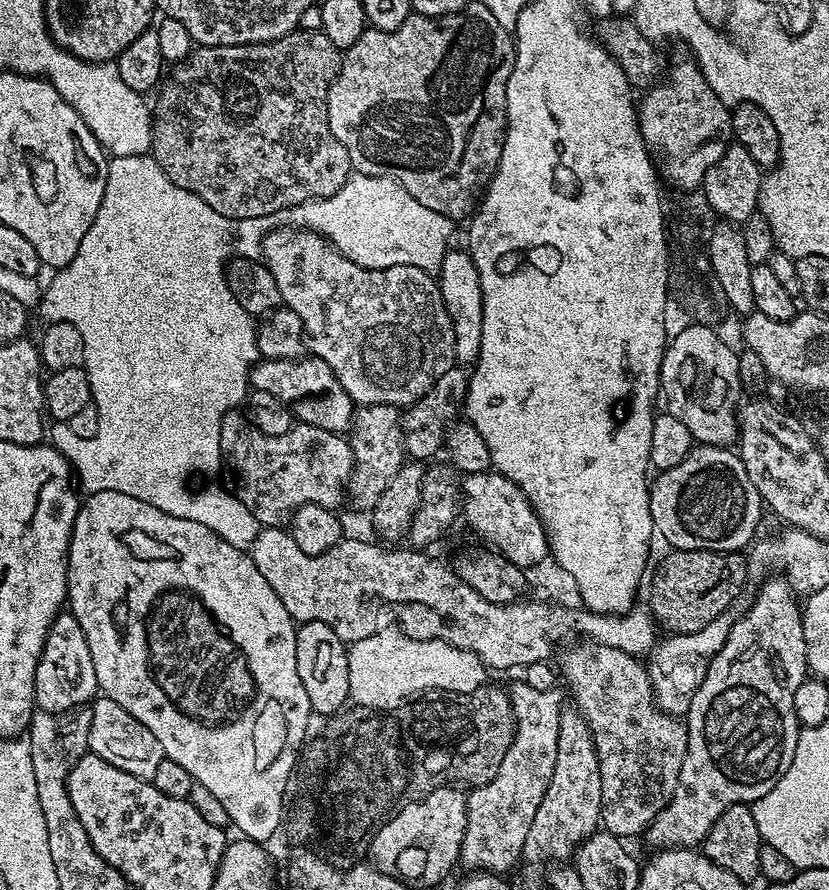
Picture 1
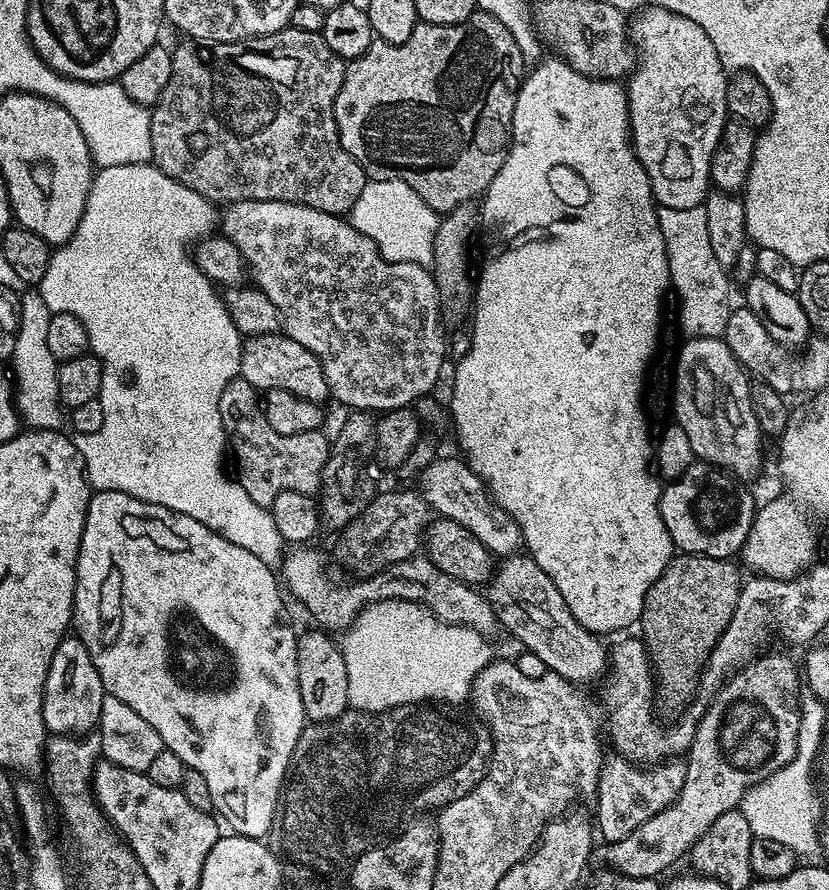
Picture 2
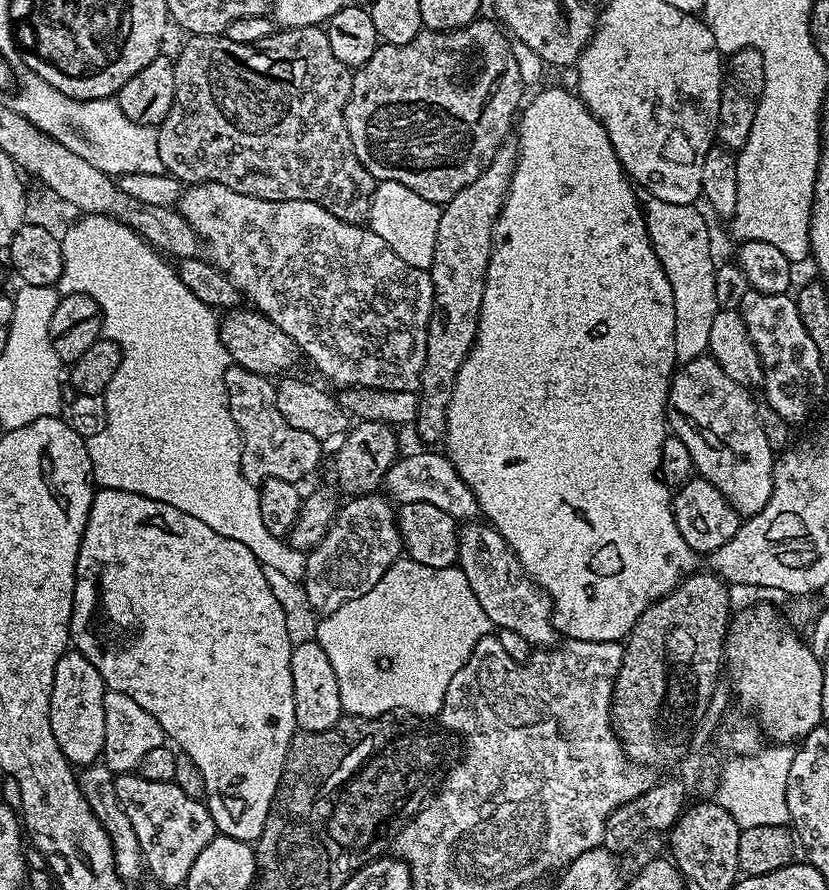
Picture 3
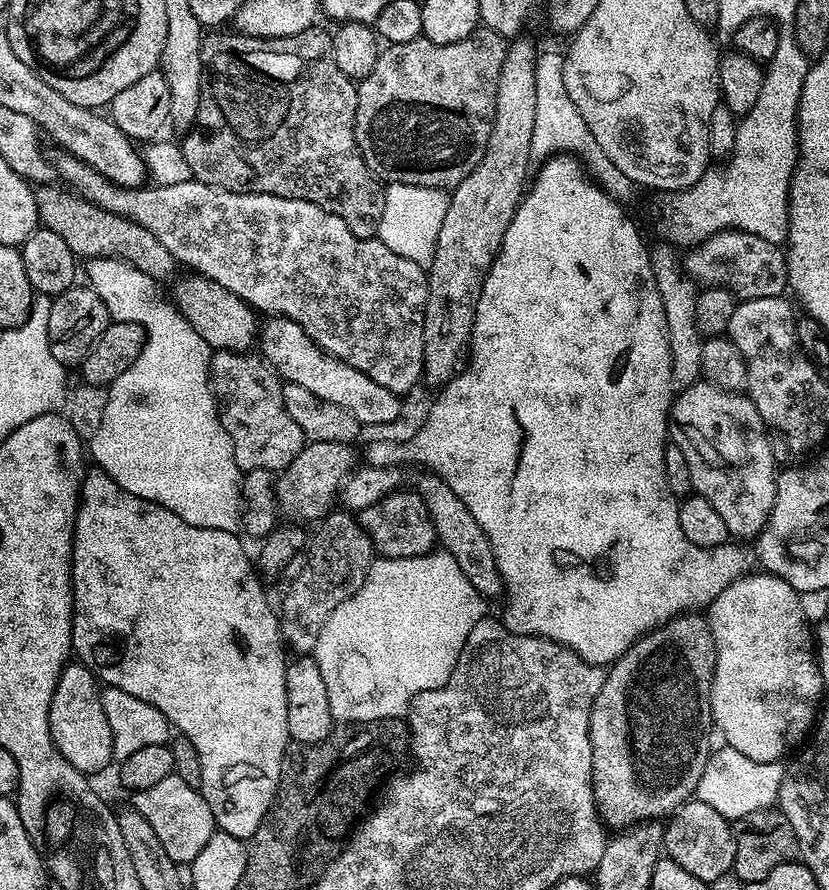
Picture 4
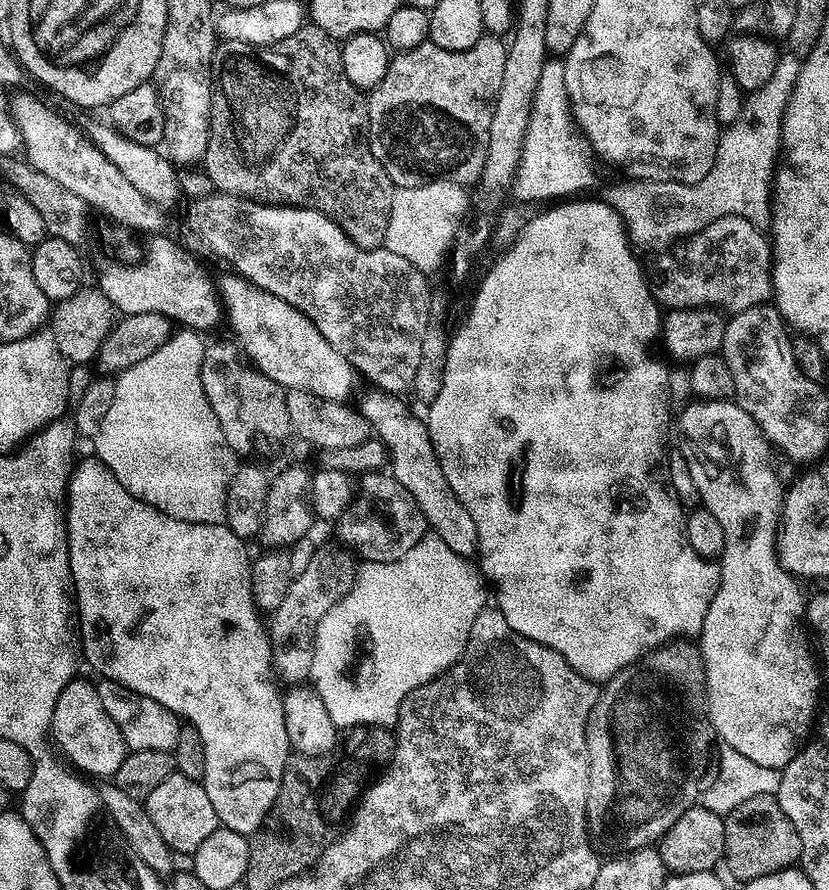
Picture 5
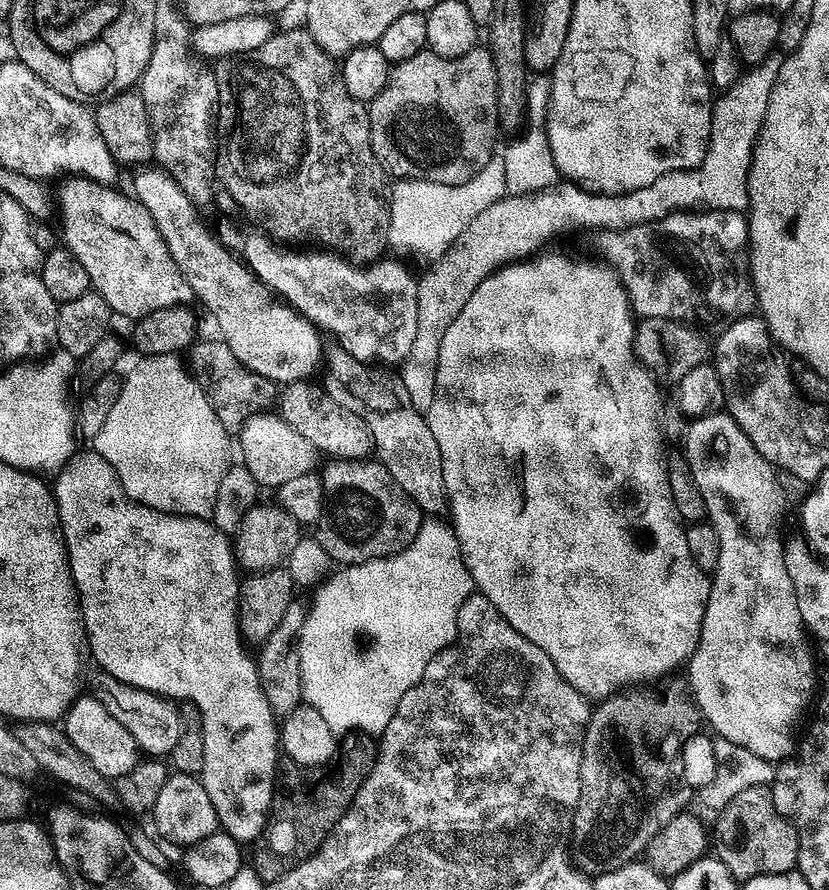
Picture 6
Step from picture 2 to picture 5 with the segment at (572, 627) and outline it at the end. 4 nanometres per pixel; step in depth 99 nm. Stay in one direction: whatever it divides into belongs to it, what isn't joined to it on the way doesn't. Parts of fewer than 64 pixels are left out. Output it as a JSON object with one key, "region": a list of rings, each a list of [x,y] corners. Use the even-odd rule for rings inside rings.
{"region":[[[368,390],[358,401],[360,413],[372,428],[373,433],[387,448],[387,459],[390,461],[390,474],[406,490],[410,490],[410,498],[418,502],[418,510],[426,518],[429,529],[438,538],[454,550],[454,554],[465,558],[477,555],[478,530],[474,530],[474,518],[466,514],[466,506],[458,502],[454,490],[446,482],[446,474],[442,474],[442,462],[438,462],[438,454],[432,445],[428,433],[428,425],[420,420],[403,404],[399,395],[381,390]]]}

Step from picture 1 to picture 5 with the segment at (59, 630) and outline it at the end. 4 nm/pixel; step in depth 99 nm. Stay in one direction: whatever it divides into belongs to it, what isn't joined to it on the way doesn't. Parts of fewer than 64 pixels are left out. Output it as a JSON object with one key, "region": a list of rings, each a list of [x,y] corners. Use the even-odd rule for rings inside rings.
{"region":[[[74,678],[58,694],[58,702],[54,706],[54,718],[50,729],[51,739],[68,755],[68,760],[76,768],[89,772],[96,778],[115,777],[118,766],[128,757],[128,744],[122,738],[122,730],[106,714],[102,702],[96,696],[93,681]]]}

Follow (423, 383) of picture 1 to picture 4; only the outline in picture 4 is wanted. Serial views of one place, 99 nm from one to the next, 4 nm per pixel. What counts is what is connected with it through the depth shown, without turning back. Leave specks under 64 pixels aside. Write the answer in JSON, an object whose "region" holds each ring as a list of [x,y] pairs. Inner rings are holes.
{"region":[[[64,154],[61,157],[61,160],[58,160],[59,171],[62,176],[69,180],[69,182],[67,181],[69,185],[77,186],[72,185],[79,192],[79,195],[99,205],[100,208],[115,213],[116,216],[125,216],[129,220],[146,226],[146,230],[150,230],[150,234],[154,234],[154,238],[158,238],[158,242],[162,242],[162,246],[166,246],[166,250],[170,250],[170,254],[174,254],[176,261],[183,267],[185,264],[186,267],[192,268],[188,270],[193,273],[218,282],[218,286],[226,286],[226,290],[230,290],[239,300],[245,300],[247,304],[252,305],[257,313],[268,312],[264,314],[284,316],[287,320],[298,322],[298,326],[313,339],[313,342],[321,350],[327,352],[330,356],[337,356],[342,362],[348,363],[356,370],[369,375],[374,382],[378,382],[387,390],[406,394],[415,384],[421,383],[424,375],[424,307],[428,297],[428,273],[421,265],[410,262],[410,258],[402,258],[402,254],[394,254],[394,250],[387,248],[378,238],[371,240],[358,238],[350,230],[350,226],[346,226],[346,222],[342,222],[342,218],[338,218],[333,212],[328,212],[325,208],[318,207],[317,204],[311,204],[309,200],[295,200],[294,198],[271,196],[261,192],[233,192],[230,188],[221,188],[219,184],[206,184],[203,180],[195,178],[186,182],[174,182],[174,186],[162,184],[151,186],[152,188],[148,188],[149,186],[119,188],[111,180],[101,176],[99,172],[95,172],[89,164],[77,160],[75,156]]]}

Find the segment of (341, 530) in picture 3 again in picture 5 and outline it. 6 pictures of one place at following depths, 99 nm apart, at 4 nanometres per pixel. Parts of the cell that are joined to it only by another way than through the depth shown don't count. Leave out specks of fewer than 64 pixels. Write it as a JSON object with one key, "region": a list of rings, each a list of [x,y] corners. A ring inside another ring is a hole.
{"region":[[[343,546],[335,547],[317,547],[306,570],[293,575],[286,598],[282,598],[282,606],[271,613],[266,631],[268,641],[272,643],[272,671],[281,685],[300,686],[311,677],[312,643],[318,622],[322,622],[325,614],[351,590],[356,581],[358,564],[353,553]]]}

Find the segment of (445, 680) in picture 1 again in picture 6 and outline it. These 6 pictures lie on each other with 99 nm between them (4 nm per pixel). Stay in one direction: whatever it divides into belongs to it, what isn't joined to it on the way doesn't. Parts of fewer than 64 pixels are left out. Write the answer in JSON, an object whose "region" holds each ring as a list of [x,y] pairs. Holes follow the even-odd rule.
{"region":[[[403,548],[401,552],[400,560],[387,556],[388,564],[371,560],[341,567],[311,593],[312,605],[307,605],[299,639],[300,695],[307,707],[322,714],[334,733],[379,734],[386,730],[402,694],[420,681],[430,658],[455,640],[458,610],[474,591],[460,548],[412,548],[412,552]]]}

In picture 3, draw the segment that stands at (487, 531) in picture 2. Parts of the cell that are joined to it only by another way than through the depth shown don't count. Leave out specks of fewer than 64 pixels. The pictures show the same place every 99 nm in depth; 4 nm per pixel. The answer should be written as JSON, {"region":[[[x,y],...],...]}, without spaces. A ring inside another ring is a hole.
{"region":[[[420,450],[409,456],[401,455],[390,466],[384,476],[382,485],[389,501],[397,505],[410,502],[430,502],[430,506],[438,506],[438,510],[446,510],[457,522],[472,522],[480,516],[480,507],[466,482],[458,474],[456,467],[450,463],[447,455],[440,450]]]}

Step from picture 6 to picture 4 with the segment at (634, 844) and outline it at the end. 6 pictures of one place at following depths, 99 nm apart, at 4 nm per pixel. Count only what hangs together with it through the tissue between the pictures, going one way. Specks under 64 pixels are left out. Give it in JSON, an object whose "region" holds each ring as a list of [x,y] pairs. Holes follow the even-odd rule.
{"region":[[[685,614],[667,620],[661,628],[647,632],[641,640],[635,642],[621,654],[616,663],[607,669],[602,690],[592,707],[590,716],[590,742],[592,743],[592,789],[596,795],[596,808],[600,819],[612,830],[627,830],[645,822],[660,822],[671,817],[676,809],[696,795],[696,787],[702,778],[702,770],[706,770],[706,762],[710,755],[708,748],[708,728],[713,727],[710,694],[714,682],[714,666],[716,665],[716,647],[712,631],[708,628],[707,619],[700,614]]]}

